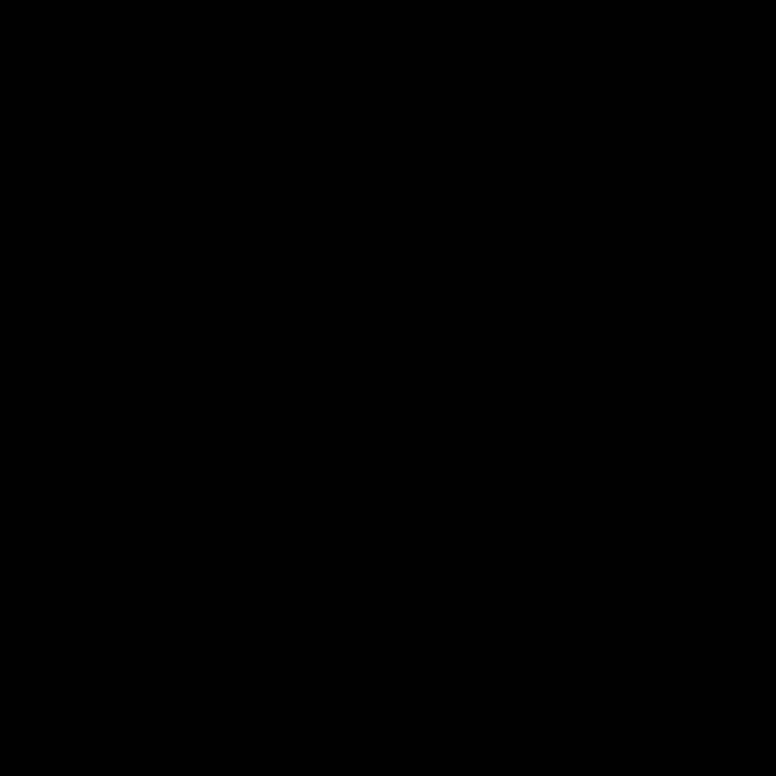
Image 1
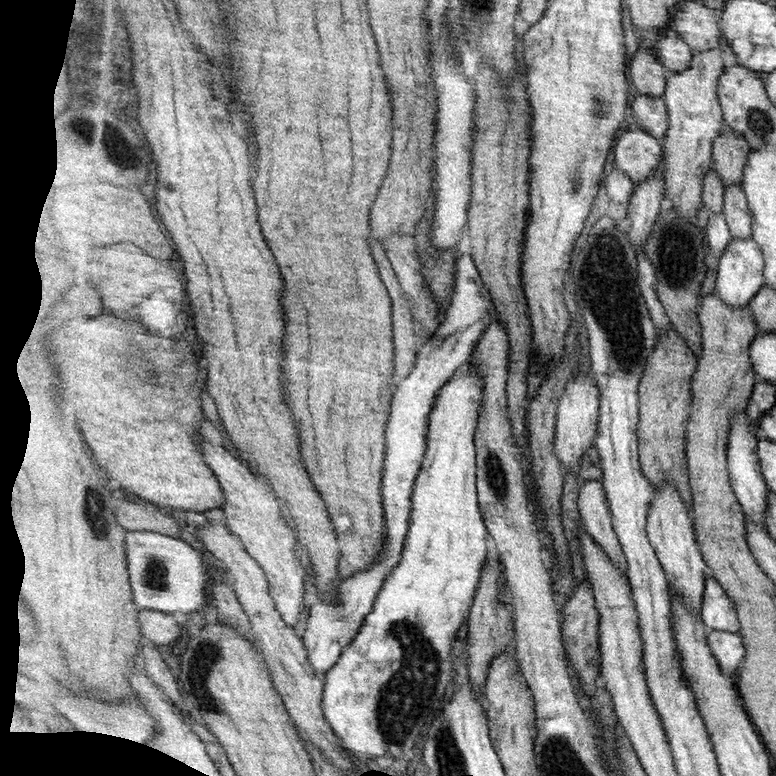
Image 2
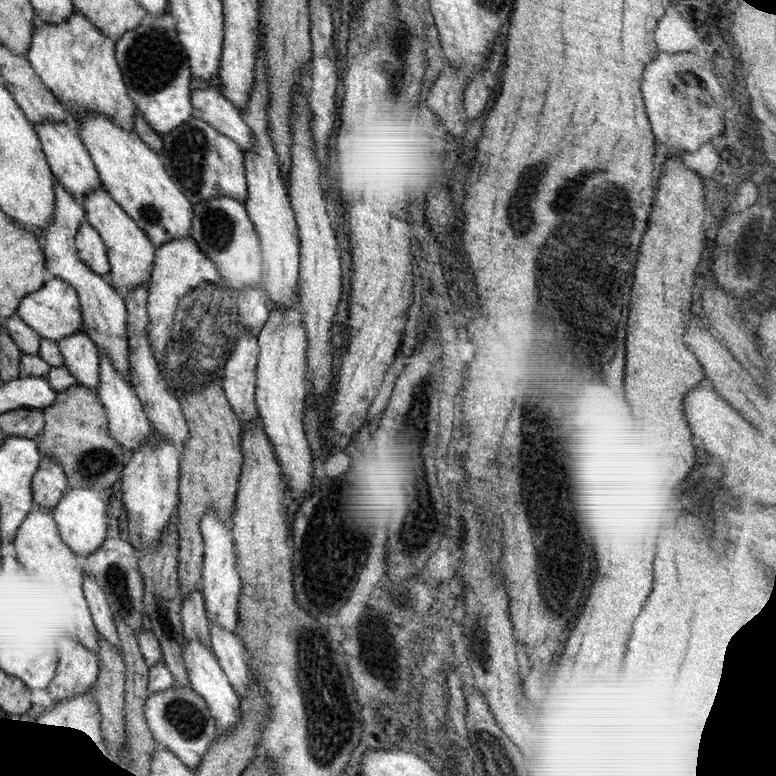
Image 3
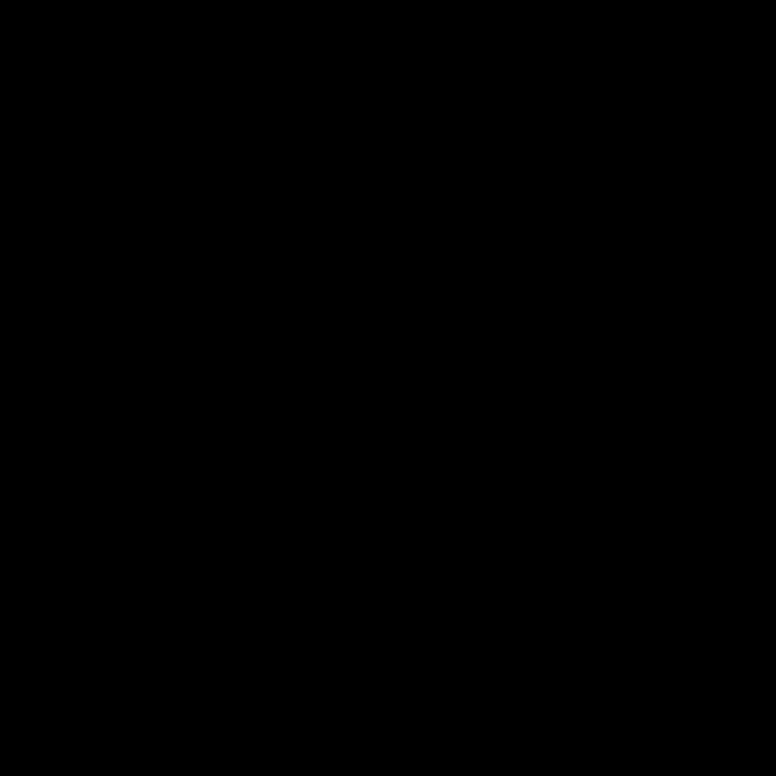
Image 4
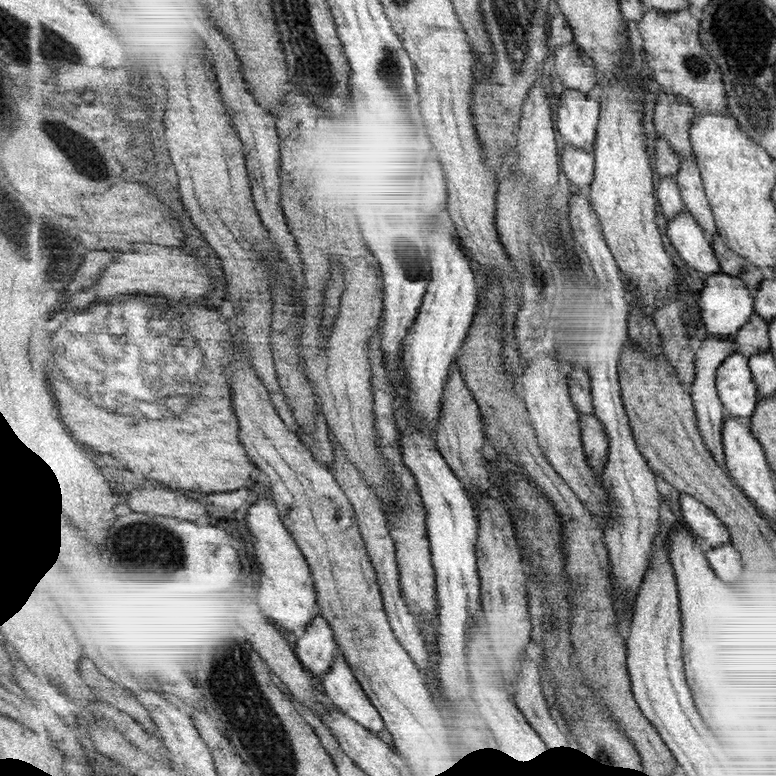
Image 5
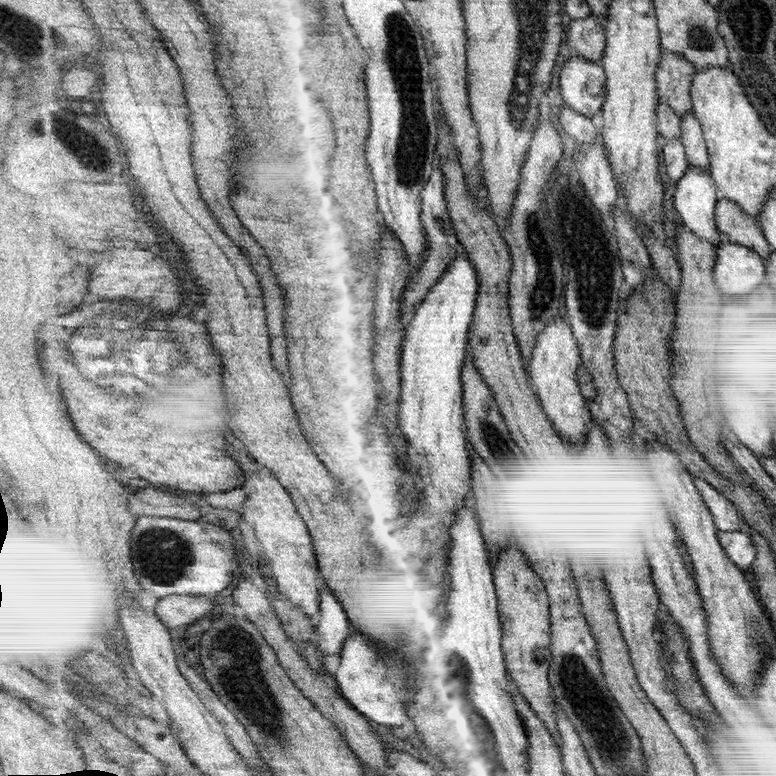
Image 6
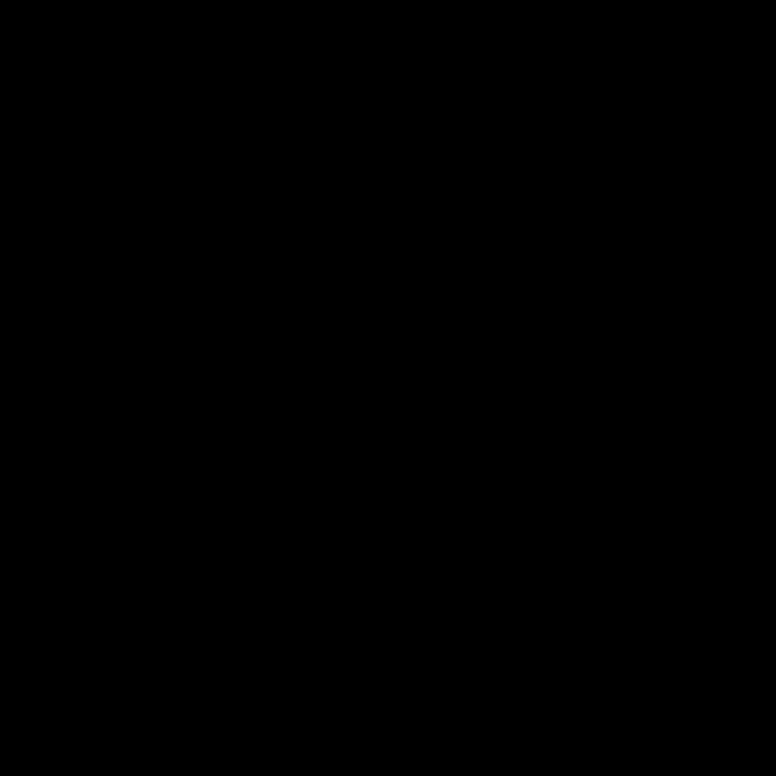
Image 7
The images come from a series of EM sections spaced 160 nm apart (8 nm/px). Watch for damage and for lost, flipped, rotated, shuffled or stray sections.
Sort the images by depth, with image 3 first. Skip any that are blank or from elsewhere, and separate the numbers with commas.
3, 2, 6, 5

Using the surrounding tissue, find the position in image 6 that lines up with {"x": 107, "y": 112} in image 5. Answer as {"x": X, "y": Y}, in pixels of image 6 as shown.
{"x": 120, "y": 112}

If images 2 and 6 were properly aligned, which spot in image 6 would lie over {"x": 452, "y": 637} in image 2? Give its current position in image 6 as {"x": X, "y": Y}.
{"x": 455, "y": 573}

